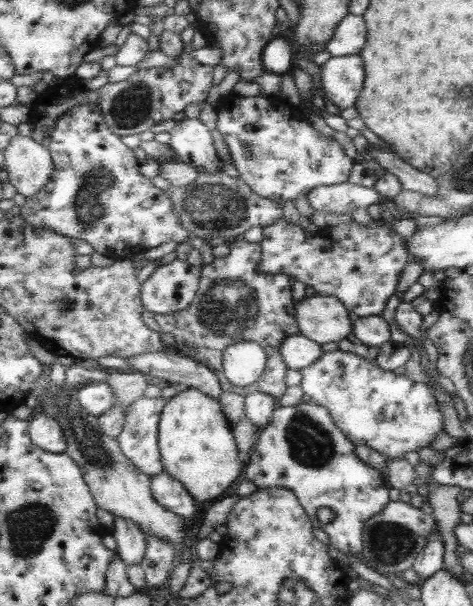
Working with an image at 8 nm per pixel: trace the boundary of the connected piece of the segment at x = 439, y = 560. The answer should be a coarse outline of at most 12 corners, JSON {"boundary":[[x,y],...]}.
{"boundary":[[433,534],[412,568],[420,583],[446,567],[446,542]]}

